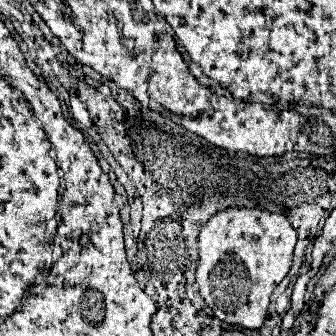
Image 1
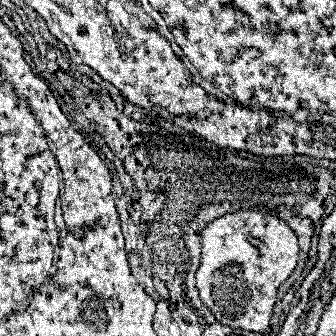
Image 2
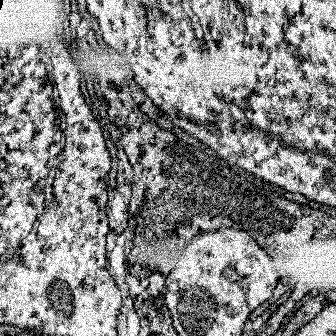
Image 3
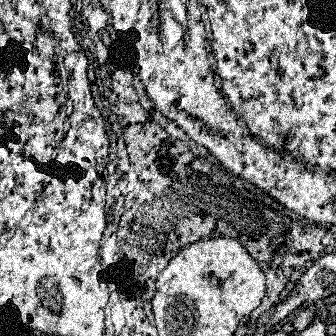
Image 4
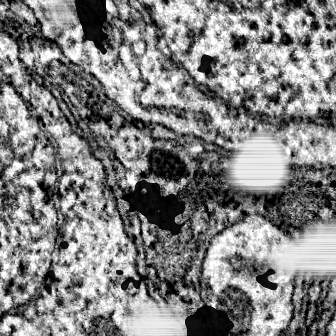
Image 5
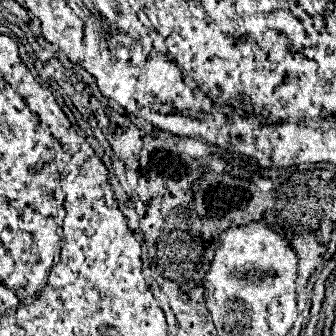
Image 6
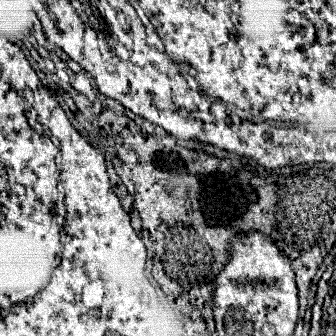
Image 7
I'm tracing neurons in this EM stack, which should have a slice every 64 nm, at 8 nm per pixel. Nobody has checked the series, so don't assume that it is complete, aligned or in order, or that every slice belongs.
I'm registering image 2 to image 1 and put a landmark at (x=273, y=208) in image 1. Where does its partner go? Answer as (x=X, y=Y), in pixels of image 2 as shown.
(x=273, y=208)

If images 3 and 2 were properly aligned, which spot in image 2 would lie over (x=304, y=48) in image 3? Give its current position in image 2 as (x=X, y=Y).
(x=268, y=17)

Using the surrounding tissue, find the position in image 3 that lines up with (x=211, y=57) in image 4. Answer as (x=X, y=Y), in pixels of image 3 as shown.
(x=200, y=53)

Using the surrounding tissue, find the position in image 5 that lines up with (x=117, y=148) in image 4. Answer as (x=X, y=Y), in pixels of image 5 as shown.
(x=113, y=167)

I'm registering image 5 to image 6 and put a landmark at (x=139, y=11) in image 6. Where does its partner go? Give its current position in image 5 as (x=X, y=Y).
(x=139, y=11)

